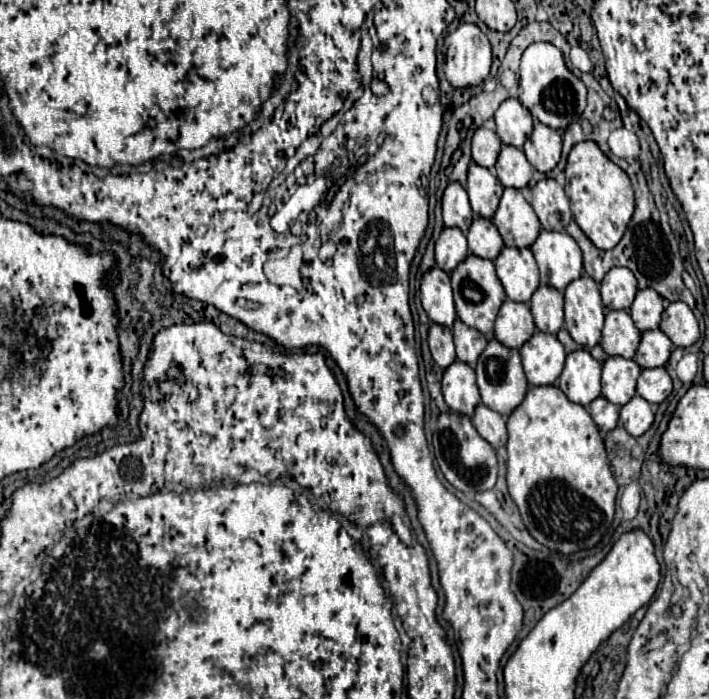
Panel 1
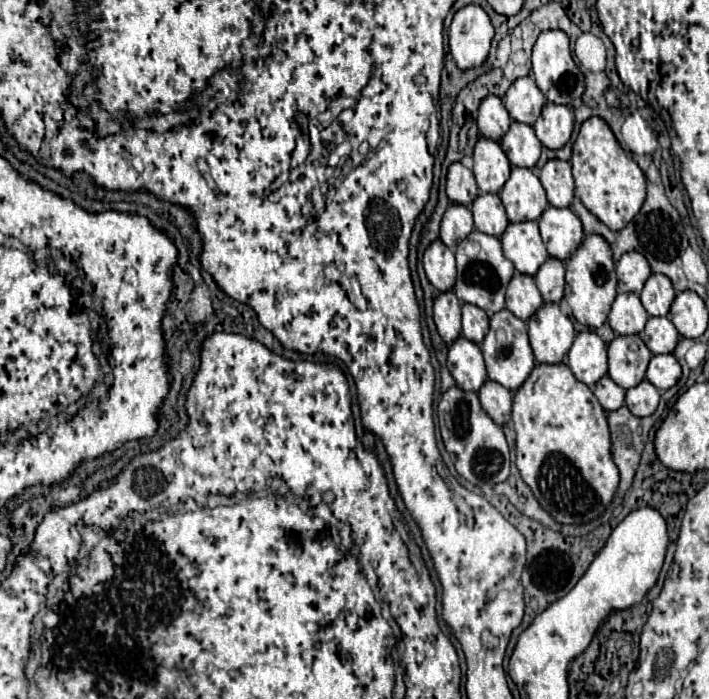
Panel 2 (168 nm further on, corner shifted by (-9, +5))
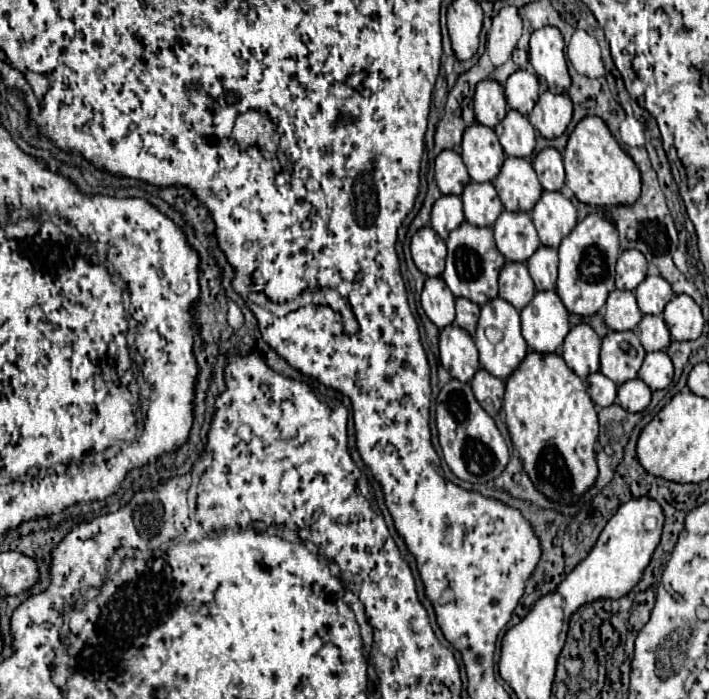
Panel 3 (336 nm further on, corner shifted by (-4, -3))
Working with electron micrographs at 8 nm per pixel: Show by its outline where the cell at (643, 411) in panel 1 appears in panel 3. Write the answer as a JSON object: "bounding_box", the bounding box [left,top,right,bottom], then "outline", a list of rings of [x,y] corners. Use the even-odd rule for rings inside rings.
{"bounding_box":[617,378,651,414],"outline":[[[639,378],[629,380],[629,382],[619,386],[617,402],[619,402],[621,408],[625,408],[625,410],[629,410],[633,414],[643,412],[651,402],[651,390]]]}

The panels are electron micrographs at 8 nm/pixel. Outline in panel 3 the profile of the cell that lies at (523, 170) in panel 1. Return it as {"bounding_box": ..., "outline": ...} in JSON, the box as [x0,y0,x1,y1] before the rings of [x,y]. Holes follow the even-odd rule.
{"bounding_box":[495,110,535,158],"outline":[[[509,110],[495,126],[495,134],[509,158],[529,158],[535,150],[535,130],[529,120],[515,110]]]}

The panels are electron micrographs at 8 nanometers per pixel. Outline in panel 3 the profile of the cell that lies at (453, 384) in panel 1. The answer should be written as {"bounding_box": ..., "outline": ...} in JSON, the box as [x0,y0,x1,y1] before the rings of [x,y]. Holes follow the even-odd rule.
{"bounding_box":[439,324,479,382],"outline":[[[451,324],[441,330],[439,336],[439,352],[443,368],[459,382],[471,382],[473,374],[479,370],[477,348],[473,338],[461,330],[459,326]]]}

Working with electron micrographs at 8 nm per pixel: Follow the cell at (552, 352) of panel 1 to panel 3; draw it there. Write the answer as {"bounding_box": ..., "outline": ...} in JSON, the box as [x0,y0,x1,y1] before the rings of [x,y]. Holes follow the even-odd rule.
{"bounding_box":[521,292,569,354],"outline":[[[537,292],[521,310],[523,338],[529,350],[537,354],[553,354],[569,334],[569,314],[555,292]]]}

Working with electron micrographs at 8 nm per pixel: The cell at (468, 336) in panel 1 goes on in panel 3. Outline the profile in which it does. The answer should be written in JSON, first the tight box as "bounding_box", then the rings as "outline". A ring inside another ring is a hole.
{"bounding_box":[455,298,479,336],"outline":[[[457,298],[455,300],[455,308],[457,308],[457,318],[455,318],[455,324],[461,326],[465,332],[469,332],[473,336],[473,330],[477,330],[477,314],[479,314],[479,306],[469,302],[469,300],[463,300],[463,298]]]}

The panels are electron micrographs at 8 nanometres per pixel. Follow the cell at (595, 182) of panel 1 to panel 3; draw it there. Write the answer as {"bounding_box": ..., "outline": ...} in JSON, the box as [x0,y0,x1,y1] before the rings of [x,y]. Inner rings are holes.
{"bounding_box":[563,116,641,208],"outline":[[[597,116],[583,118],[573,134],[569,136],[567,148],[563,152],[567,186],[573,190],[575,198],[589,206],[613,208],[631,206],[641,196],[641,176],[635,162],[621,150],[617,140],[611,136],[607,124]]]}

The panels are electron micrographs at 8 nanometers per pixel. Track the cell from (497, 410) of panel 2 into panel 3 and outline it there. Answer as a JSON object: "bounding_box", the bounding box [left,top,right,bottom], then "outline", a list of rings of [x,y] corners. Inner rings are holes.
{"bounding_box":[471,370,505,416],"outline":[[[479,370],[471,382],[473,394],[479,402],[479,406],[489,414],[495,416],[503,408],[503,392],[505,392],[505,382],[491,376],[485,370]]]}

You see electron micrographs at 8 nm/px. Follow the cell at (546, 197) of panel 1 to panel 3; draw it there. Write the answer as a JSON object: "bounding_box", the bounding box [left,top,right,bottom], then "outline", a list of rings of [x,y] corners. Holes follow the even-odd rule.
{"bounding_box":[533,148,565,190],"outline":[[[545,148],[539,152],[533,160],[533,168],[539,176],[539,182],[543,190],[561,190],[565,184],[565,170],[563,170],[563,158],[555,148]]]}

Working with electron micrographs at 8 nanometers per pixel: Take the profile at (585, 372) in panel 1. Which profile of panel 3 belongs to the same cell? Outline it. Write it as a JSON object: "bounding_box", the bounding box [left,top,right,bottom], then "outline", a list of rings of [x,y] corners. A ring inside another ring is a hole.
{"bounding_box":[561,324,601,380],"outline":[[[587,324],[573,326],[561,346],[561,358],[567,366],[585,380],[589,374],[599,372],[599,350],[601,338]]]}

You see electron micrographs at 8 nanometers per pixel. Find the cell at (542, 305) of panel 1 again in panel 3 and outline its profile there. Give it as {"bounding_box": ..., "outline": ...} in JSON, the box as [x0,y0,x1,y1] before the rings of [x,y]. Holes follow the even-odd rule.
{"bounding_box":[527,246,557,290],"outline":[[[541,246],[533,258],[527,262],[529,274],[535,282],[535,290],[555,290],[555,280],[557,280],[557,250],[555,248],[545,248]]]}

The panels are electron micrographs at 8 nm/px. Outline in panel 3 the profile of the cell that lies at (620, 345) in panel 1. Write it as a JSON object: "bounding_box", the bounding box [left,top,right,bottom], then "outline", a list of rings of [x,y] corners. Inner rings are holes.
{"bounding_box":[605,290,643,332],"outline":[[[613,290],[605,304],[605,324],[613,332],[635,330],[637,322],[641,322],[643,312],[635,302],[635,294],[631,290]]]}

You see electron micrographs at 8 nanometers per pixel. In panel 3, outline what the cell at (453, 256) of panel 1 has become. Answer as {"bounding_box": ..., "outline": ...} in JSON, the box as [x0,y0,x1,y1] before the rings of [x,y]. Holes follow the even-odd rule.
{"bounding_box":[431,196,465,240],"outline":[[[441,196],[431,212],[431,228],[441,236],[441,240],[449,238],[449,234],[453,230],[457,230],[457,226],[461,226],[465,222],[463,216],[463,204],[459,196]]]}

